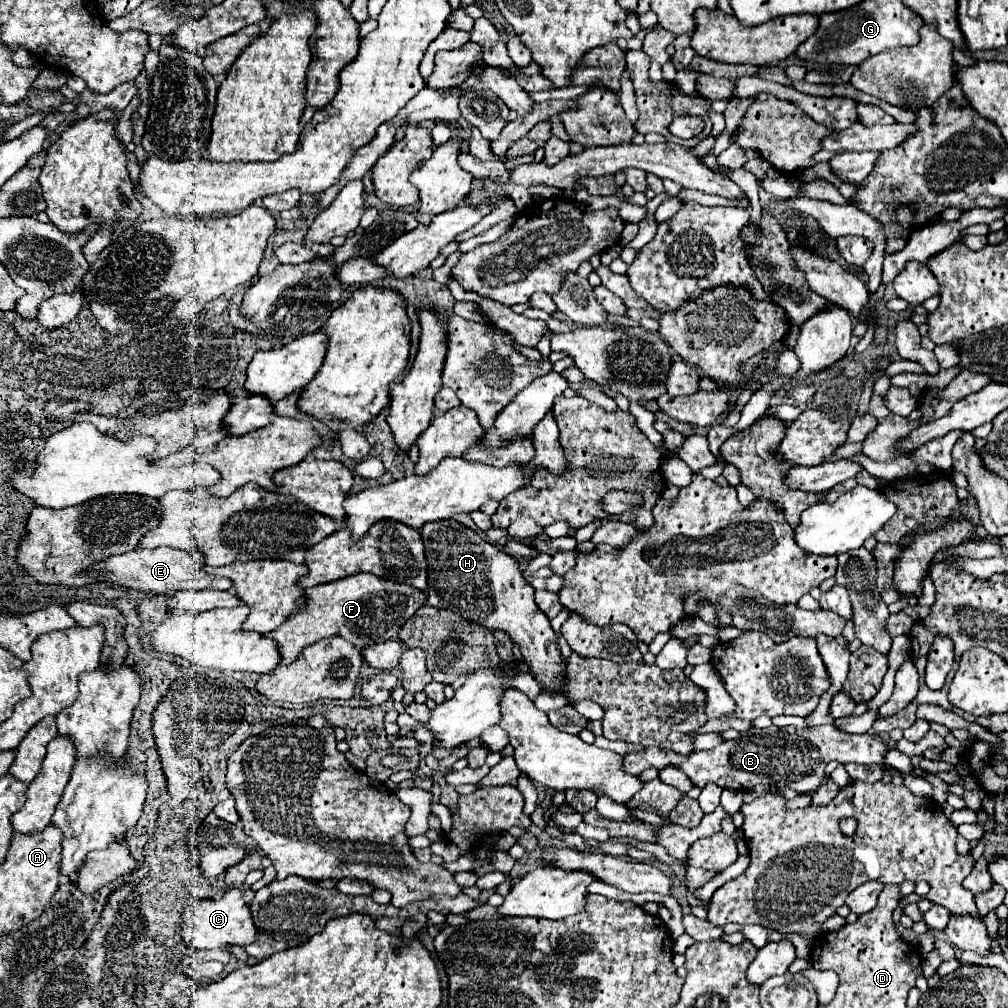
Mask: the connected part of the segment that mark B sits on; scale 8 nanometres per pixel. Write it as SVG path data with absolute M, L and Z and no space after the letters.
M818 725L810 729L796 729L794 727L768 727L740 733L740 737L732 741L724 741L710 751L694 751L688 759L676 755L674 751L664 751L662 747L644 747L642 751L630 751L624 757L626 771L632 775L640 775L648 767L664 769L666 765L680 767L694 785L700 789L706 783L716 783L720 787L730 787L738 791L746 791L756 787L758 783L770 787L790 787L798 793L814 793L824 781L824 767L828 761L840 763L864 763L864 765L882 765L890 745L878 741L876 737L852 735L840 731L834 725Z

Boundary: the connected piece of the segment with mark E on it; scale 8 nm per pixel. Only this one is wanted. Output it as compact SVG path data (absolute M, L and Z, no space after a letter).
M156 547L156 549L132 549L122 555L110 555L108 559L96 563L96 571L106 571L110 577L106 583L132 587L144 593L160 593L160 595L174 595L180 589L200 591L200 589L232 589L232 581L226 577L208 575L204 571L204 555L194 551L182 551L172 547Z

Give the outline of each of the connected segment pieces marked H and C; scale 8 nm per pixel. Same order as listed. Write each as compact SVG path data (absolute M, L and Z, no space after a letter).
M430 521L422 527L420 531L422 541L424 541L424 551L426 551L426 561L428 561L428 605L438 607L438 609L448 609L452 613L458 613L460 617L474 621L478 625L484 625L488 629L502 629L506 631L512 641L520 647L520 655L530 667L530 671L536 675L536 679L542 683L542 689L548 691L562 691L562 679L566 675L566 665L562 663L562 655L556 643L556 633L550 627L548 617L538 609L534 603L534 589L532 585L524 579L518 561L502 553L496 545L490 545L484 541L474 529L458 523L458 521Z
M228 889L218 899L202 899L188 903L182 911L182 939L194 949L216 949L228 945L248 945L256 941L256 927L250 907L242 899L240 889Z

